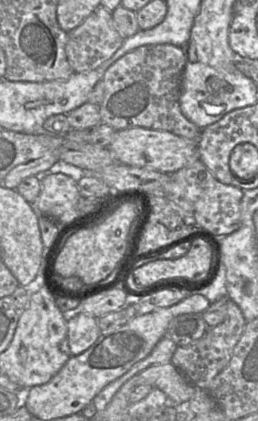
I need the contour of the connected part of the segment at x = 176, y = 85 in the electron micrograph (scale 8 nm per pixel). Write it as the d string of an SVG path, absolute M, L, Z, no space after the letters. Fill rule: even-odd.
M172 44L142 45L120 57L104 73L105 94L100 104L100 121L115 131L143 127L171 132L199 143L202 129L187 119L180 109L185 47Z

